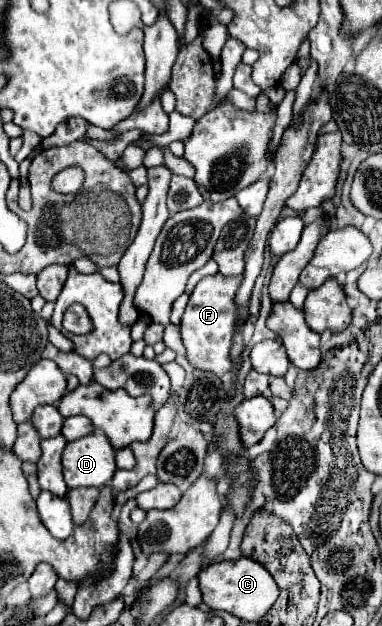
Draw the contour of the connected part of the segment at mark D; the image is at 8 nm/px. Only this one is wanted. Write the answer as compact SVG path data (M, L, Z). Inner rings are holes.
M92 432L84 438L66 442L62 454L66 486L106 486L116 472L114 454L114 448L102 432Z

